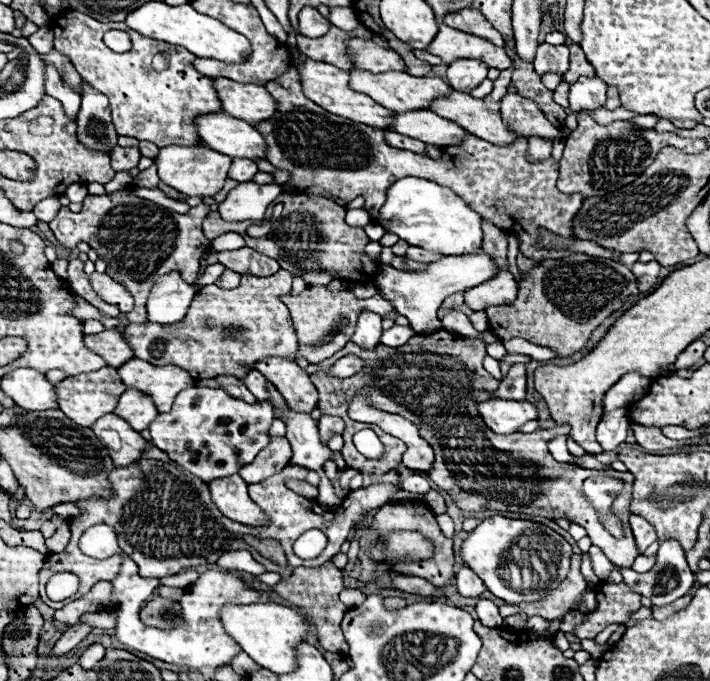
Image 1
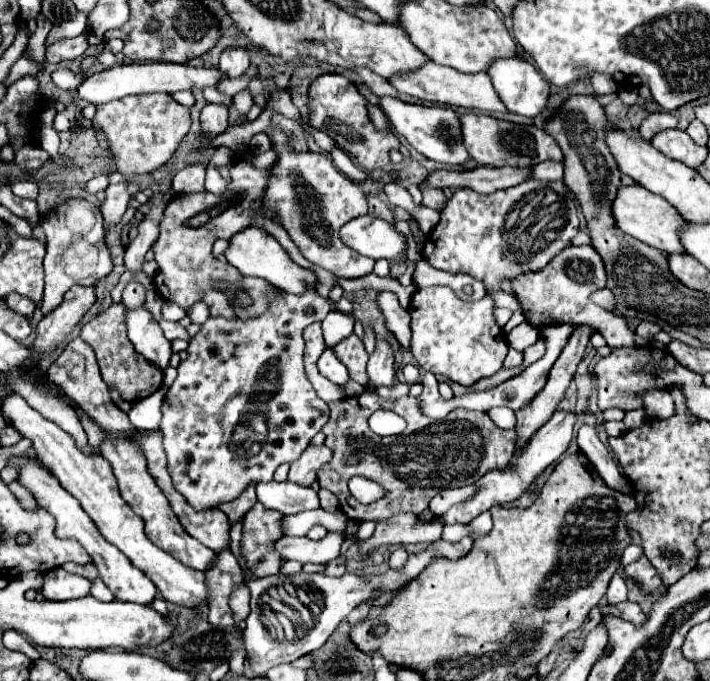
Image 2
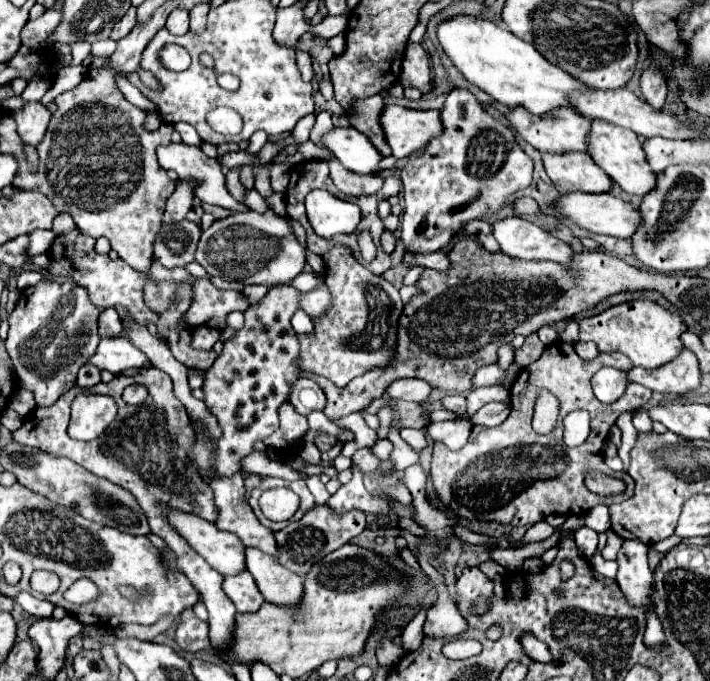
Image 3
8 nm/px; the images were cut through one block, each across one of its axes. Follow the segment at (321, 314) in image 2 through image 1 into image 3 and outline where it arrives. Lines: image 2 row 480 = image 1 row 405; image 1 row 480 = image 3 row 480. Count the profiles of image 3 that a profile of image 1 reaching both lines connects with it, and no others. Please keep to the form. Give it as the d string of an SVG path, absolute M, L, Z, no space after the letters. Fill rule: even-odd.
M274 286L270 292L258 302L248 308L246 324L238 330L236 338L224 344L222 354L216 358L216 364L208 368L204 378L204 402L208 410L218 418L222 428L222 438L212 440L208 430L202 424L194 424L194 448L190 452L192 462L204 476L204 482L210 484L210 472L216 468L216 474L230 476L242 472L240 460L252 452L254 442L262 442L268 438L278 424L278 408L286 402L292 384L298 378L298 338L294 328L290 326L292 314L300 308L298 306L300 292L292 286ZM208 442L216 442L216 452L212 454L206 448Z

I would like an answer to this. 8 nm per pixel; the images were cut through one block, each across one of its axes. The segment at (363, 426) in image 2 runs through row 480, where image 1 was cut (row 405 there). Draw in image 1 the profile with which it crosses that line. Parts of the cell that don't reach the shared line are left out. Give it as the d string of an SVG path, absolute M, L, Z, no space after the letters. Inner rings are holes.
M440 330L432 336L416 336L400 348L378 344L376 348L364 350L358 348L358 344L348 342L344 350L336 352L332 358L318 364L322 372L312 374L310 380L320 392L320 400L318 400L320 412L340 416L346 422L346 428L342 432L344 448L340 450L346 460L346 466L358 468L360 474L386 474L400 464L400 456L406 448L406 444L400 442L398 438L382 432L376 426L370 426L378 434L380 442L384 444L384 456L380 460L370 460L358 452L354 454L352 436L362 428L360 424L348 428L346 410L354 394L362 386L368 386L370 400L376 408L402 414L404 418L412 420L420 428L420 436L434 448L434 456L436 456L427 475L432 478L432 482L436 482L454 498L458 508L468 512L498 510L498 512L538 514L550 520L566 518L570 522L584 526L588 530L592 544L598 546L612 564L616 564L618 568L632 568L636 556L640 556L629 524L632 514L629 510L632 499L632 474L618 474L610 466L606 466L604 470L588 470L568 462L556 462L550 456L546 444L548 440L560 434L568 434L566 426L538 430L538 436L498 436L496 438L496 434L482 424L476 412L476 402L472 402L470 398L470 390L494 392L498 388L498 380L492 378L482 368L482 360L486 356L484 348L486 344L482 340L474 340L474 344L468 344L464 336ZM344 354L356 354L364 358L368 366L350 378L328 376L328 368ZM594 474L624 478L625 489L611 506L611 511L622 521L622 530L624 530L622 538L614 538L604 528L596 508L582 494L582 482Z

